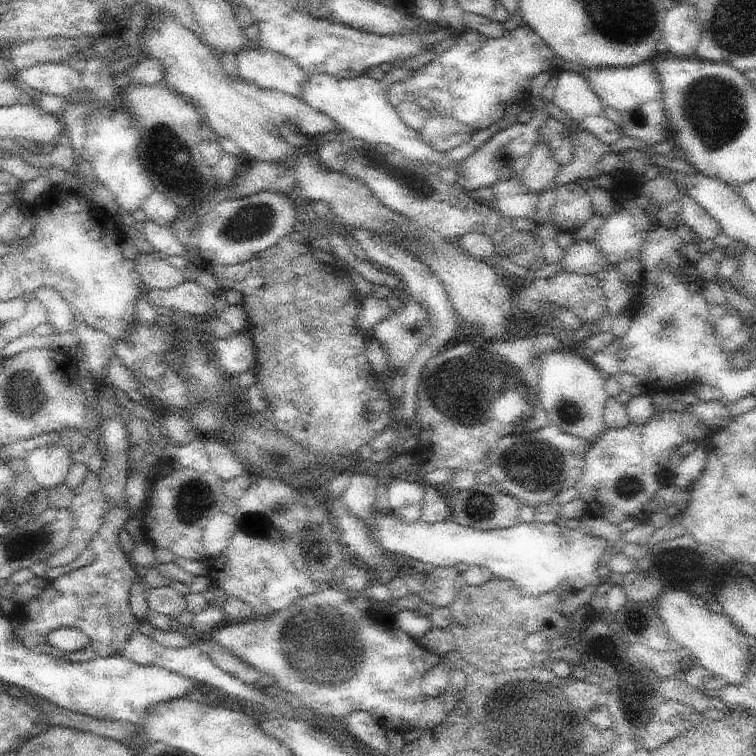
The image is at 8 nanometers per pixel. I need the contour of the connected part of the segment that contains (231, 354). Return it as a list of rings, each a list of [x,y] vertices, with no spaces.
[[[246,329],[235,332],[227,339],[208,330],[206,334],[202,334],[202,340],[208,342],[230,376],[244,373],[256,362],[254,344]]]

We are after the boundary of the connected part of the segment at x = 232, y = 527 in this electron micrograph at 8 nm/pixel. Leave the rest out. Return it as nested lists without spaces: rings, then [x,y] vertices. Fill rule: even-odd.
[[[223,511],[213,514],[203,532],[203,545],[207,558],[218,556],[230,544],[237,526],[234,516]]]

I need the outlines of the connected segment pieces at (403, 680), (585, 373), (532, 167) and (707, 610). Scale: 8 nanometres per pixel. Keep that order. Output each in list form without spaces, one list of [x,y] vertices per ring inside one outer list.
[[[331,585],[314,594],[301,596],[288,608],[275,612],[271,617],[257,617],[243,623],[228,622],[207,637],[237,655],[261,675],[272,675],[278,688],[294,694],[302,701],[305,712],[342,722],[351,712],[361,710],[369,712],[388,734],[398,732],[402,735],[413,729],[431,733],[454,714],[458,698],[463,694],[467,683],[466,674],[460,669],[452,668],[451,681],[445,692],[437,697],[427,697],[422,692],[421,678],[442,657],[431,653],[417,639],[413,639],[398,624],[393,611],[375,610],[372,606],[366,610],[358,609],[351,595],[334,610],[336,587]]]
[[[569,348],[548,349],[539,358],[540,402],[552,425],[575,437],[593,444],[607,429],[604,409],[609,400],[606,393],[606,376],[590,362]]]
[[[537,142],[527,167],[518,176],[530,192],[542,194],[555,187],[558,167],[547,145]]]
[[[668,589],[660,593],[652,606],[664,625],[670,639],[692,652],[692,659],[708,669],[713,676],[719,676],[727,682],[738,686],[745,681],[751,662],[749,636],[744,633],[726,613],[716,613],[710,607],[711,598],[695,595],[689,590]]]

